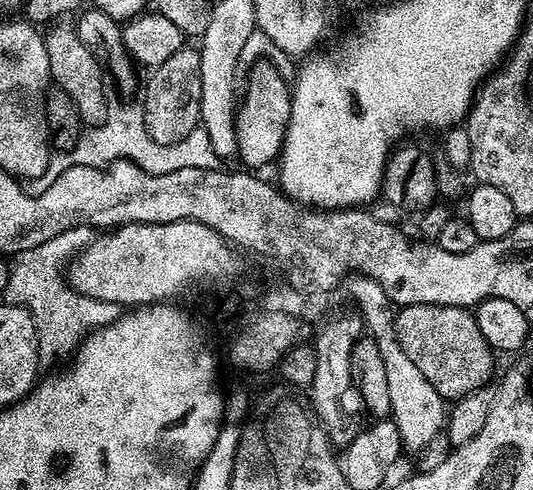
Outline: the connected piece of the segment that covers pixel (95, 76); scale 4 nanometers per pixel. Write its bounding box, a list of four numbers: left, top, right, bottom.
[44,24,110,126]

